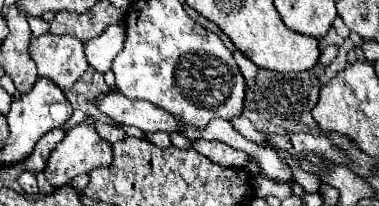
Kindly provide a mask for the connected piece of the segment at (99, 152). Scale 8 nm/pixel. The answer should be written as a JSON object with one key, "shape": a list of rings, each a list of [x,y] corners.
{"shape":[[[77,125],[51,151],[51,157],[43,173],[49,185],[63,187],[71,185],[73,177],[89,173],[95,167],[103,167],[109,163],[111,163],[111,145],[105,143],[95,129],[87,125]]]}

